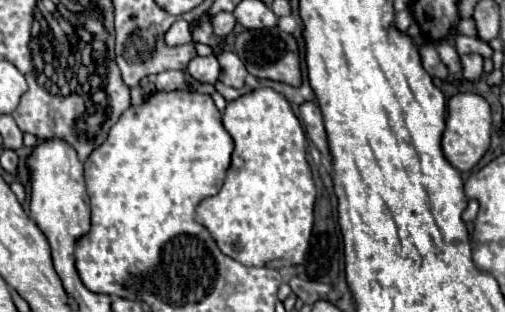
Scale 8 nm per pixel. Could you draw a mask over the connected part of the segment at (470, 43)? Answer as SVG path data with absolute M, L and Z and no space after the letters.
M457 36L457 50L459 54L465 54L465 52L471 52L477 48L477 38L471 38L471 36Z

